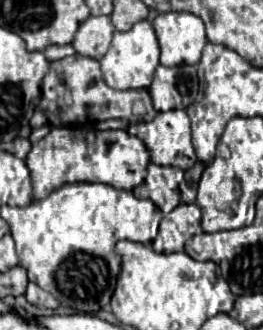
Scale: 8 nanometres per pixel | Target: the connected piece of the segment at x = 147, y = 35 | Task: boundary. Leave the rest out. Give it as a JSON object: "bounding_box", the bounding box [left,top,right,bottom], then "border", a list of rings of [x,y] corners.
{"bounding_box":[100,21,160,89],"border":[[[140,21],[130,31],[114,33],[114,39],[110,43],[108,53],[100,59],[102,77],[104,77],[106,85],[112,87],[112,89],[140,89],[140,87],[148,87],[150,81],[152,81],[154,69],[160,63],[158,57],[160,57],[160,49],[158,49],[152,25],[150,25],[150,21]]]}

